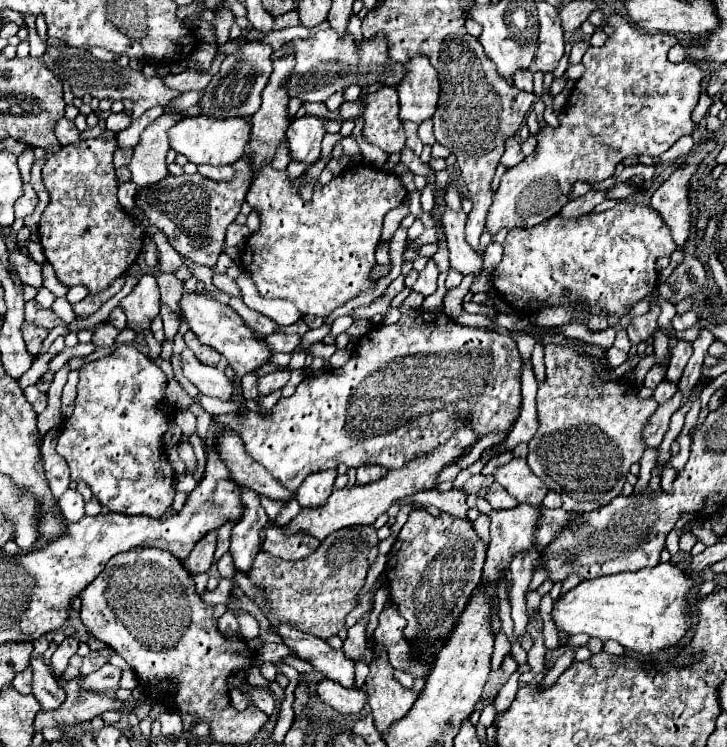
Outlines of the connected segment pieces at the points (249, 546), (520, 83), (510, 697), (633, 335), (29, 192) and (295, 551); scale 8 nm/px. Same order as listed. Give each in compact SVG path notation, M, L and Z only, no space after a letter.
M242 487L242 503L244 503L244 517L232 529L230 555L234 561L234 569L240 573L248 573L256 553L260 551L258 533L266 525L268 517L260 507L260 497L252 489Z
M522 71L522 73L516 73L514 75L514 85L520 89L520 91L526 91L526 93L532 93L532 71Z
M514 672L507 683L501 688L498 696L494 700L496 709L495 719L505 710L507 710L515 699L518 690L518 678L520 674Z
M654 301L648 313L634 315L630 319L630 325L628 325L626 331L628 331L628 337L630 337L632 345L638 345L640 341L646 341L656 331L656 327L658 327L658 315L660 315L660 307Z
M24 183L24 195L16 201L16 217L24 219L26 215L30 215L34 211L38 203L38 197L36 197L36 191L32 189L30 183Z
M272 525L266 531L266 541L262 545L262 549L266 553L270 553L272 557L280 557L286 561L300 561L304 557L308 557L310 553L314 553L318 549L320 541L314 541L314 537L286 537L282 533L282 527Z

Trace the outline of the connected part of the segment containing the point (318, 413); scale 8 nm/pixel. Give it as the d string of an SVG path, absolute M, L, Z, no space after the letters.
M410 309L402 313L398 323L382 323L378 329L370 329L362 335L344 367L306 377L292 397L278 399L270 417L262 417L254 411L238 411L216 415L214 421L238 433L246 453L264 465L286 489L296 491L310 473L334 469L340 463L348 467L384 465L398 469L418 457L418 453L430 453L434 447L446 443L454 431L454 421L450 421L450 413L454 411L470 409L470 413L474 413L474 429L478 429L482 437L494 429L508 431L522 407L520 375L522 357L510 335L488 327L460 325L442 311Z

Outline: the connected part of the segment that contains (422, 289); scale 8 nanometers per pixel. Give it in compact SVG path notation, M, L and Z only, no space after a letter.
M430 259L428 265L424 267L424 271L420 271L420 275L418 275L418 279L416 279L416 283L414 283L412 289L418 291L418 293L422 293L424 297L432 295L436 291L436 279L438 279L438 275L440 275L440 271L438 271L436 263Z

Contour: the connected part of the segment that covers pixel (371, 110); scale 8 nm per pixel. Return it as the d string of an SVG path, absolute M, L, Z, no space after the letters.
M382 87L376 93L370 93L366 99L366 105L360 105L358 101L346 101L340 107L340 113L344 119L356 119L358 113L364 113L364 137L378 145L384 153L400 153L406 145L406 135L402 121L398 119L398 91L394 87Z

